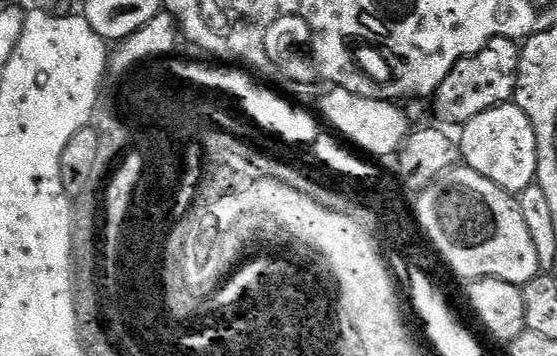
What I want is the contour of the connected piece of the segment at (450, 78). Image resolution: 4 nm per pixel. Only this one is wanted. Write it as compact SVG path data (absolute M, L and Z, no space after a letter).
M494 38L480 52L467 58L461 58L444 76L440 88L433 95L432 101L438 108L438 114L446 122L464 124L480 112L488 112L497 106L505 106L514 97L518 79L518 55L520 46L512 38Z

